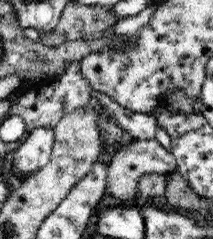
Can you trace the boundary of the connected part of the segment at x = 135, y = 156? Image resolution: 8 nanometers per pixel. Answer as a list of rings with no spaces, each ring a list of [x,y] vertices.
[[[133,138],[125,143],[123,149],[108,156],[106,192],[117,199],[121,205],[127,205],[135,199],[139,185],[139,177],[151,173],[174,174],[176,173],[176,159],[171,151],[163,147],[156,138]]]

